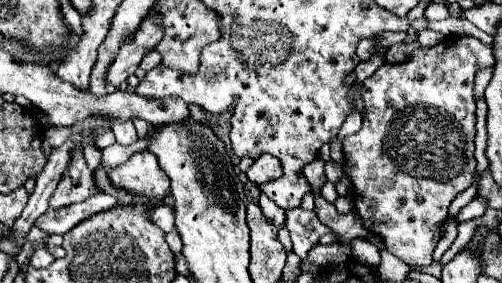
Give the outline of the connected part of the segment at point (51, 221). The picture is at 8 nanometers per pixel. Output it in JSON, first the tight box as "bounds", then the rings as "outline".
{"bounds":[36,192,116,236],"outline":[[[100,192],[100,194],[90,196],[90,200],[84,200],[80,204],[70,204],[70,206],[60,208],[60,210],[48,208],[48,212],[36,220],[36,226],[48,234],[62,234],[64,236],[68,230],[72,230],[84,218],[96,214],[96,210],[110,208],[114,204],[116,204],[114,196]]]}

